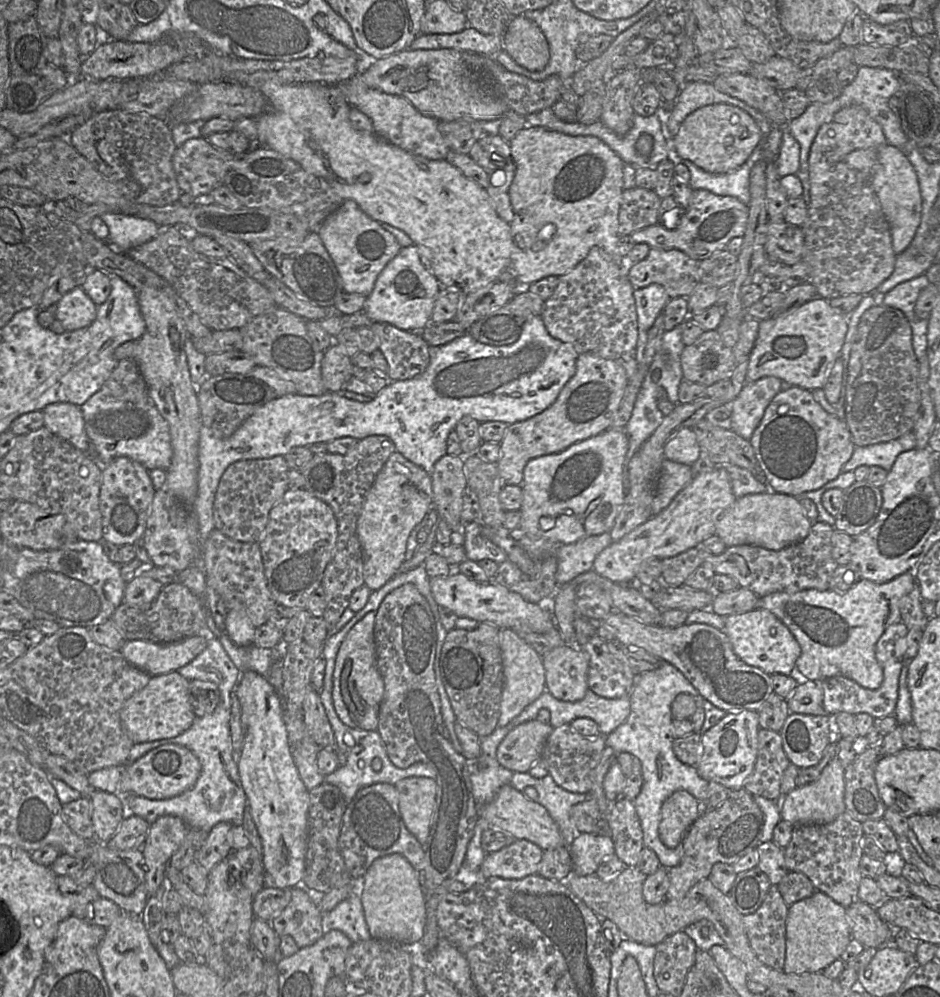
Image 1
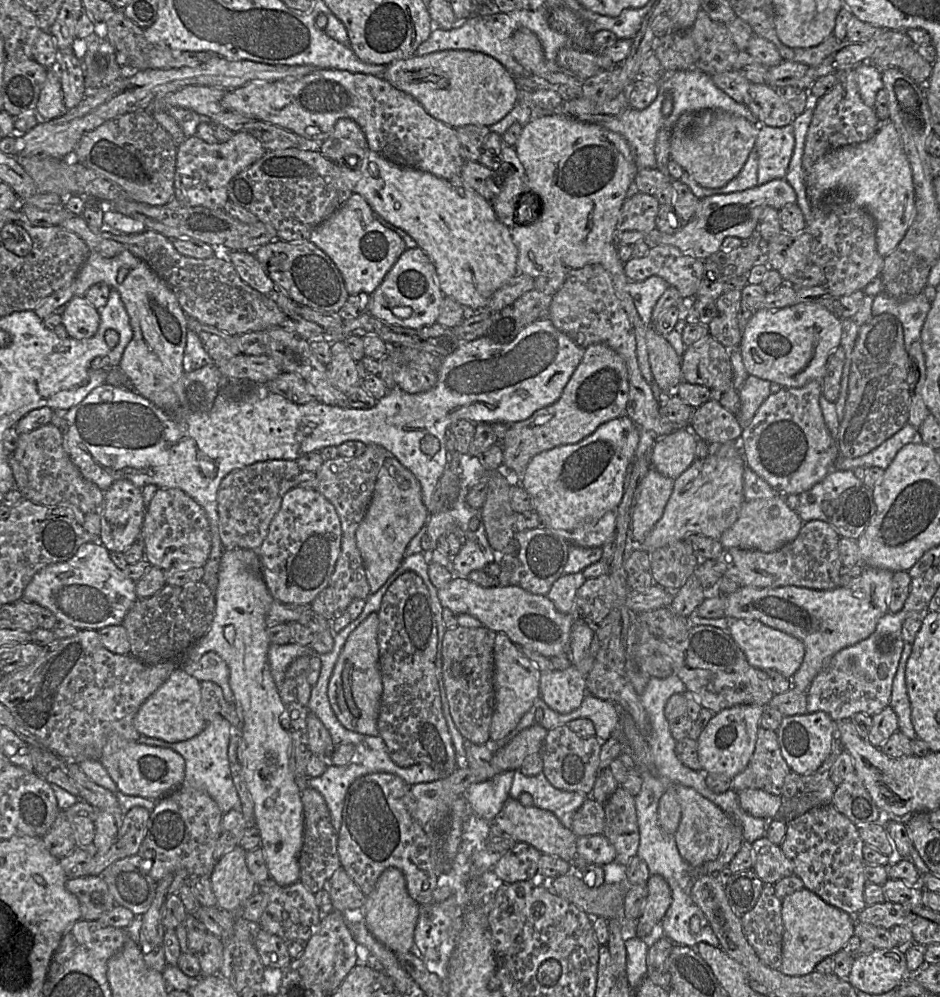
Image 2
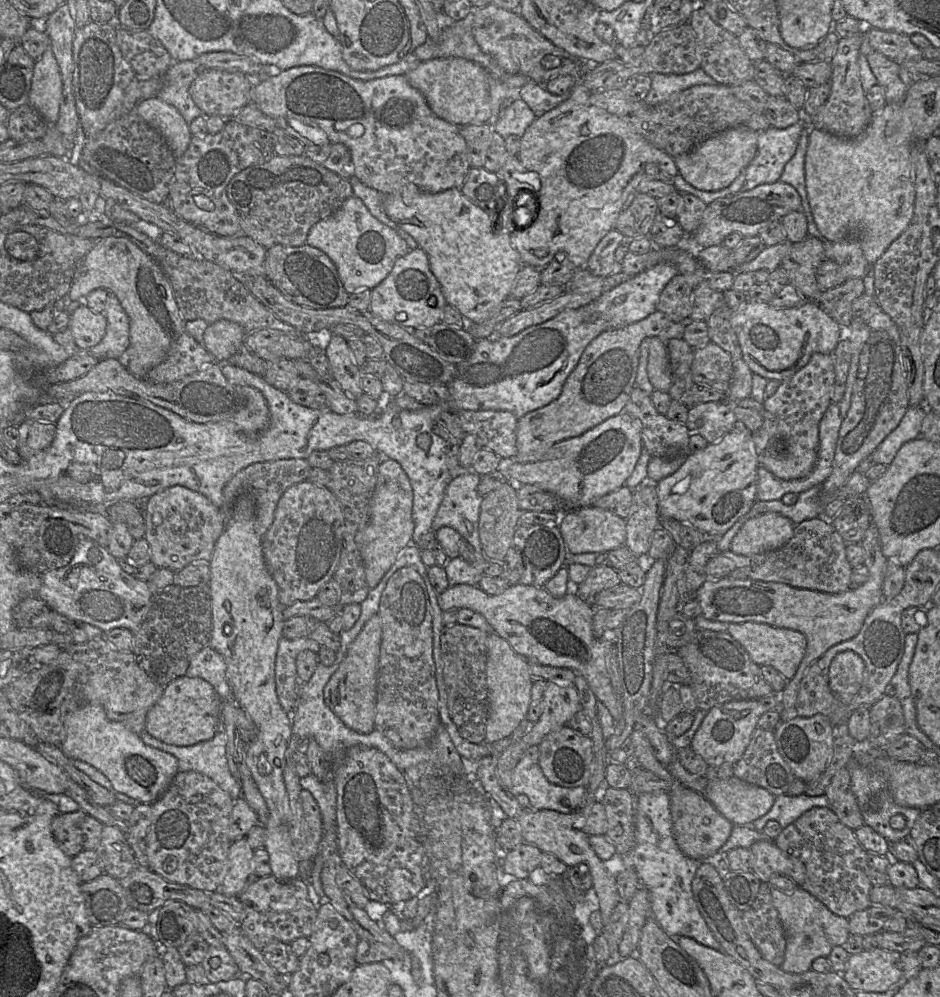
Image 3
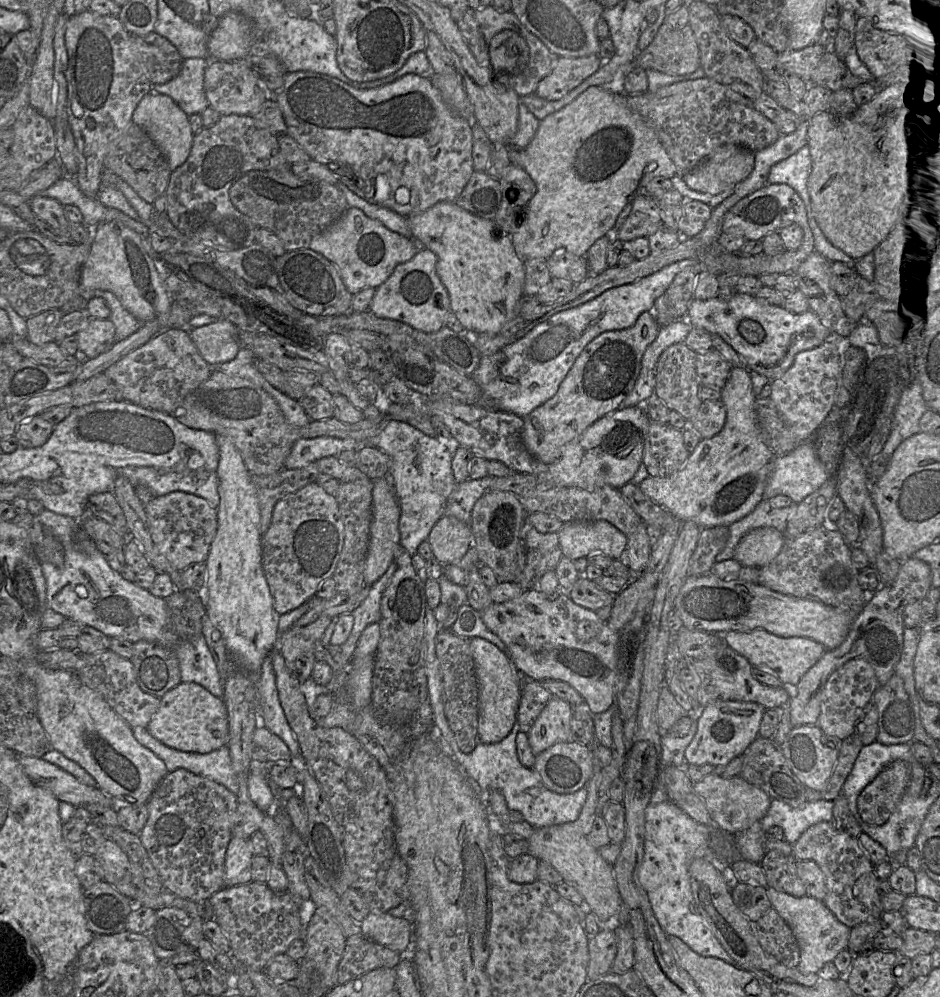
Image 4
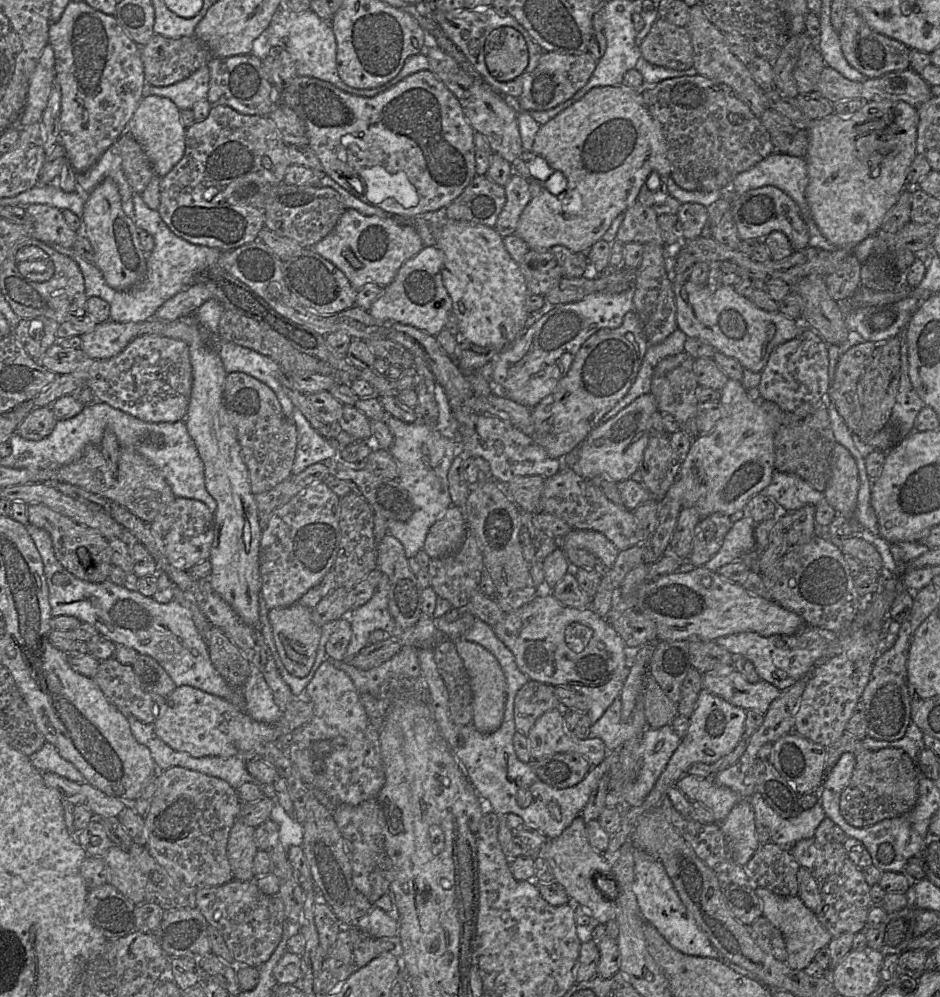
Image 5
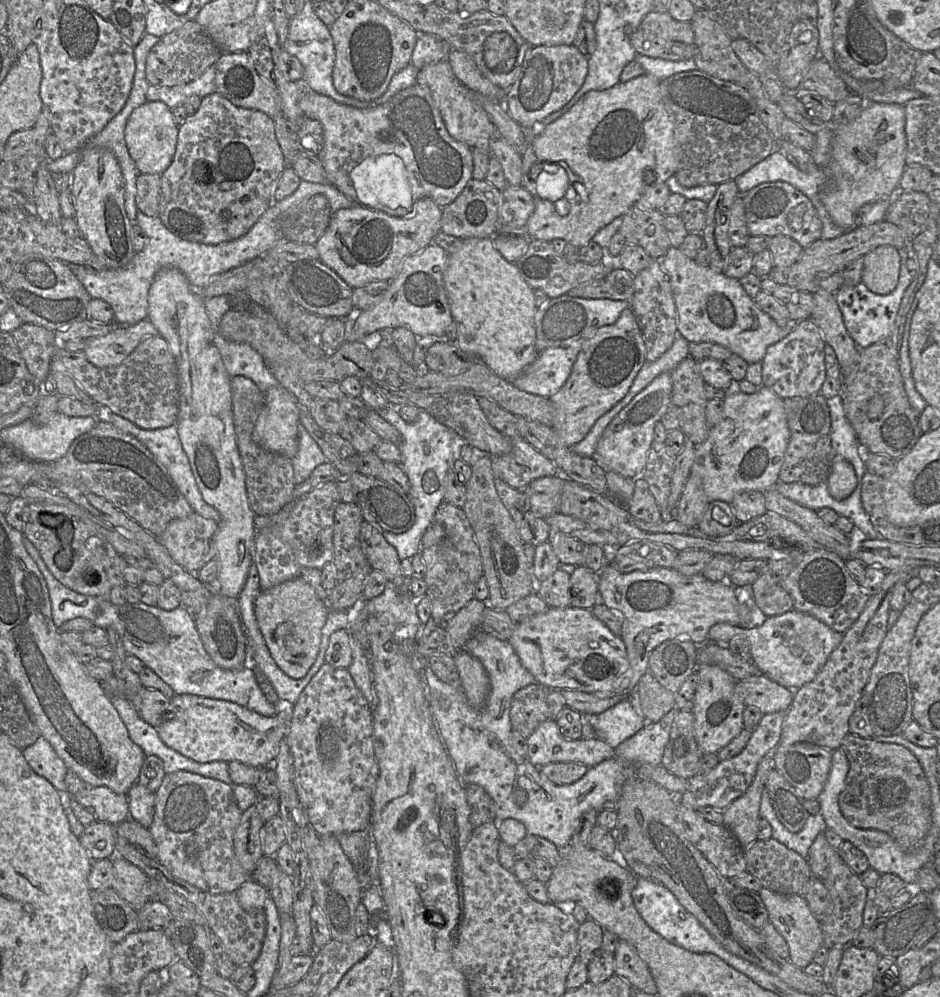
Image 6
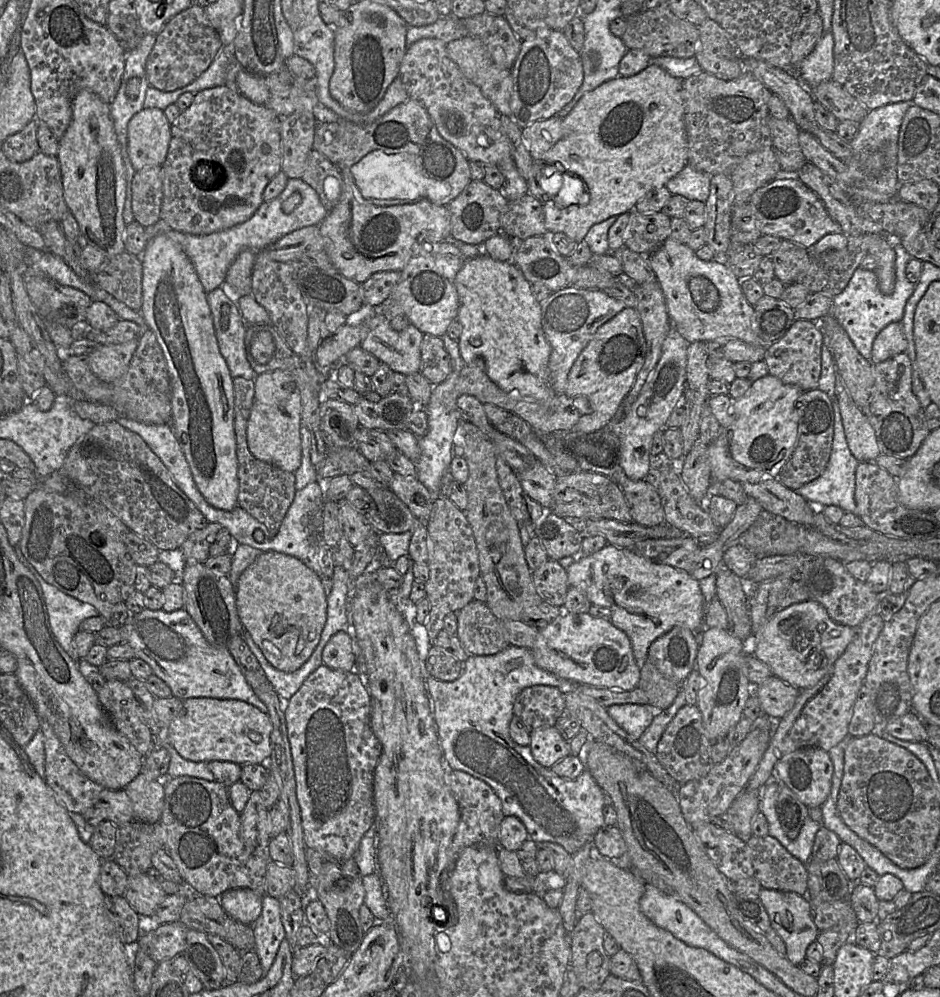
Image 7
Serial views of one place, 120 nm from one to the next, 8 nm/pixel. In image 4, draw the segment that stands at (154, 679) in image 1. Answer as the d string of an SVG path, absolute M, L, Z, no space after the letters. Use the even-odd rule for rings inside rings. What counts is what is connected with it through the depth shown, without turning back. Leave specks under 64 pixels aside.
M181 682L161 697L148 731L168 747L186 752L208 753L228 745L228 710L222 697L216 697L195 682Z

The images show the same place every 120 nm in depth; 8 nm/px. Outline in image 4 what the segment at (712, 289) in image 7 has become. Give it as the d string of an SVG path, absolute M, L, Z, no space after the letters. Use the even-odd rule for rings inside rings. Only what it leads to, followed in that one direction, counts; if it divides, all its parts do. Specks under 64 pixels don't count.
M736 293L729 298L694 298L682 319L686 319L692 327L719 335L744 359L749 371L765 376L769 382L783 376L798 353L820 346L831 334L811 310L794 314L782 306L761 302L755 296L744 293Z

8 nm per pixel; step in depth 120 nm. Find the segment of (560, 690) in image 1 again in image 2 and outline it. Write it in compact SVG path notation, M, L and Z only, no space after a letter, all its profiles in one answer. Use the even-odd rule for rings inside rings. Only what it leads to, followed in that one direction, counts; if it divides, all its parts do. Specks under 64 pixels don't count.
M574 665L565 670L540 672L540 698L552 710L567 714L577 709L586 692L586 676Z

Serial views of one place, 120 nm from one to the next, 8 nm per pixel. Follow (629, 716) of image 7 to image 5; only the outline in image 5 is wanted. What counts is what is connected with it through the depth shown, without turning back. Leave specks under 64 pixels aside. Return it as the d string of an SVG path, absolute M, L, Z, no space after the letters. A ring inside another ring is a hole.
M616 698L603 715L590 727L589 737L603 740L608 752L618 751L629 739L635 736L635 729L630 720L621 719L622 703Z

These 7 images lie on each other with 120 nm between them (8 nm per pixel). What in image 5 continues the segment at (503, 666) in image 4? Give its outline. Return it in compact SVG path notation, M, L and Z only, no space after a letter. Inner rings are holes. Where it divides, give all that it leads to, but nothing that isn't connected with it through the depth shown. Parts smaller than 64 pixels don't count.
M462 638L453 641L455 641L457 652L470 678L473 692L474 726L481 733L495 732L500 728L505 712L507 683L504 672L497 658L480 644Z

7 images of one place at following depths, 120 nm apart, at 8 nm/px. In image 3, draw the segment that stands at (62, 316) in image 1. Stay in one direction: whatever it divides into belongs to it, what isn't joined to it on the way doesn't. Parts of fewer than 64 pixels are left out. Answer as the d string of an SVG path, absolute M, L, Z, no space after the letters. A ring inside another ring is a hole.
M81 304L70 313L69 330L80 351L87 351L100 343L105 335L107 320L104 313L95 313L86 304Z

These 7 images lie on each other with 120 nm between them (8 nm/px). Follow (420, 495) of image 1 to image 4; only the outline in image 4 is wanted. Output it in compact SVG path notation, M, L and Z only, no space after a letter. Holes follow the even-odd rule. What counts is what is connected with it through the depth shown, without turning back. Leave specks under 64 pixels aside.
M388 473L382 478L373 480L372 522L364 571L366 585L375 583L387 571L390 564L394 562L396 551L400 546L399 518L400 507L394 492L394 480Z

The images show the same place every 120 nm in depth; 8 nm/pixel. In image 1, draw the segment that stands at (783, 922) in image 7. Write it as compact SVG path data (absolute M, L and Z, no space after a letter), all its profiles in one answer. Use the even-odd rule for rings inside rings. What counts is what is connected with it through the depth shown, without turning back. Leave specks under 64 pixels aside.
M816 890L810 897L788 908L786 919L786 957L783 972L787 974L822 973L841 955L852 940L846 908Z

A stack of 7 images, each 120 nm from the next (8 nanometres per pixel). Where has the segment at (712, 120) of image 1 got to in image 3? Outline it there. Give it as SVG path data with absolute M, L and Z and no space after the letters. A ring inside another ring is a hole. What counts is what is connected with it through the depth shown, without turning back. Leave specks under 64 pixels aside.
M734 127L716 133L691 151L672 157L679 174L693 187L703 191L719 191L731 183L754 159L758 148L758 132L747 127Z

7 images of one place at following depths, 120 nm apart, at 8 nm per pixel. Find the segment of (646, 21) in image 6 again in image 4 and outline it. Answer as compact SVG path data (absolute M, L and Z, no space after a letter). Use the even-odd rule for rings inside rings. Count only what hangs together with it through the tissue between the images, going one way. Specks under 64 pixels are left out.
M664 23L652 42L637 52L632 66L671 75L693 73L700 68L700 54L692 28L687 24L674 29Z

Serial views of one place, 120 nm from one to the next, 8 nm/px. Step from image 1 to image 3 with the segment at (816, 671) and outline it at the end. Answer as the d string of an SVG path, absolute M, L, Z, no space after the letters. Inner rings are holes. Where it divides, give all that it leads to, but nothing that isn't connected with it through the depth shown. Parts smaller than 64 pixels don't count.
M873 523L866 530L861 546L869 578L866 583L842 593L831 594L795 588L783 583L724 577L707 579L694 595L694 599L701 606L702 616L706 619L726 623L765 623L778 628L796 630L805 635L805 656L796 674L788 680L785 689L780 693L781 721L797 717L796 701L800 684L810 666L832 646L854 638L860 632L869 613L884 600L883 580L888 560L882 553L879 532Z

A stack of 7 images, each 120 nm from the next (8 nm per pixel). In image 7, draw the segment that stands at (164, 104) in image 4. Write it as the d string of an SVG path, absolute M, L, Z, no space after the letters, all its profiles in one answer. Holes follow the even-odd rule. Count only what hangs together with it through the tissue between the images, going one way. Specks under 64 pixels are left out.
M144 108L128 123L128 155L136 171L162 166L171 140L171 124L163 110Z

